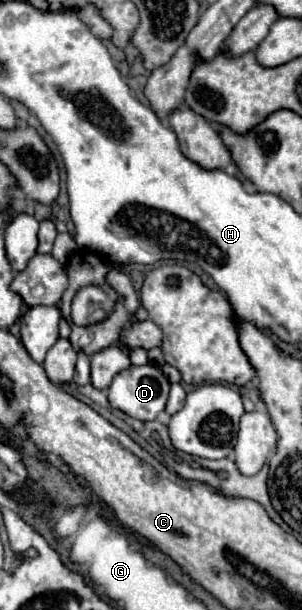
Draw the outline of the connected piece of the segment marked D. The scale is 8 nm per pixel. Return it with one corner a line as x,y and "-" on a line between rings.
145,364
145,366
131,366
123,372
119,372
107,392
107,398
111,402
113,408
137,418
137,420
155,420
159,416
159,412
163,412
167,396
169,396
169,380
163,374
161,368
153,366
153,364

